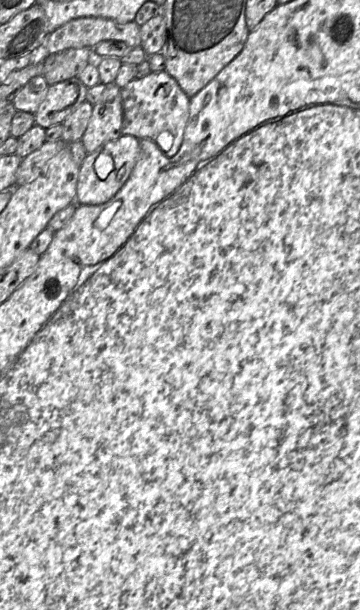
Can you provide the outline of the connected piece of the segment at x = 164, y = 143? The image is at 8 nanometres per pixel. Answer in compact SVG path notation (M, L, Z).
M166 71L150 73L142 79L133 79L122 90L122 134L139 140L150 139L166 156L175 155L184 138L189 120L190 98L177 81Z

